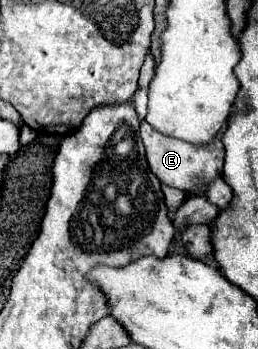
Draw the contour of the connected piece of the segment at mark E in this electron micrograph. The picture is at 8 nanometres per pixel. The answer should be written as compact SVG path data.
M147 122L141 124L141 140L145 144L147 150L147 164L149 170L165 184L171 188L179 188L183 192L193 192L193 194L201 194L201 190L197 190L197 182L211 182L213 178L221 176L223 170L223 144L221 144L221 136L217 136L211 144L207 146L193 146L189 142L165 136L157 130L153 130Z

